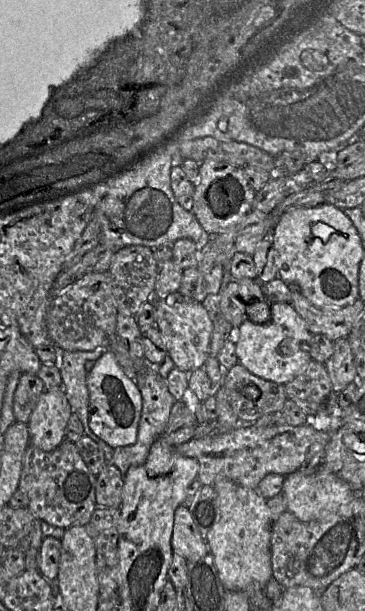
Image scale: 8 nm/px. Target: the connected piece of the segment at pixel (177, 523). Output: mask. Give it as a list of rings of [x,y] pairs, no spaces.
[[[184,505],[175,512],[172,549],[187,562],[197,562],[208,554],[208,544]]]

